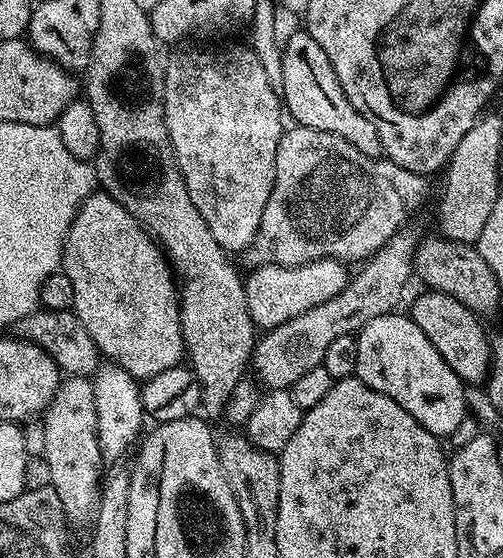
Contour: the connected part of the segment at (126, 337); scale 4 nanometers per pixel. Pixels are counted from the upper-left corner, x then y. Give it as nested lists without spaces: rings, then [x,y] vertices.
[[[96,191],[83,200],[83,206],[77,211],[77,215],[67,232],[67,242],[63,244],[61,271],[67,276],[69,283],[73,283],[73,303],[71,304],[71,309],[77,315],[77,319],[81,319],[81,323],[85,326],[85,331],[89,331],[89,339],[93,339],[93,343],[99,349],[100,354],[105,355],[108,362],[119,365],[126,373],[131,374],[136,379],[152,377],[166,369],[174,369],[180,364],[179,357],[175,354],[179,299],[177,296],[177,281],[173,276],[173,270],[170,264],[165,263],[165,254],[159,248],[159,242],[140,225],[138,219],[131,215],[121,203],[117,203],[112,199],[108,193]]]

